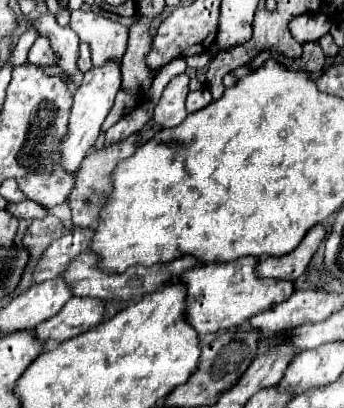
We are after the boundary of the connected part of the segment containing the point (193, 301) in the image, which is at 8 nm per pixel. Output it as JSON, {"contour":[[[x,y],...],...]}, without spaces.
{"contour":[[[242,257],[230,263],[204,263],[200,269],[188,269],[180,283],[186,285],[186,321],[200,335],[212,335],[220,329],[232,329],[240,323],[248,321],[256,313],[262,313],[276,305],[276,301],[284,301],[294,291],[294,283],[290,281],[272,281],[256,277],[254,257]]]}

